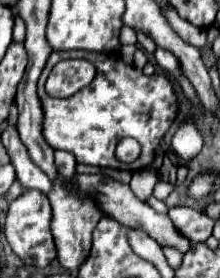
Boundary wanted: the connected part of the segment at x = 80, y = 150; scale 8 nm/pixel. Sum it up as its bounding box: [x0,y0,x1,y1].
[39,51,179,171]

